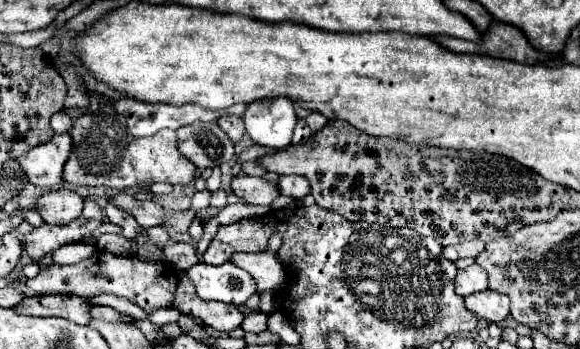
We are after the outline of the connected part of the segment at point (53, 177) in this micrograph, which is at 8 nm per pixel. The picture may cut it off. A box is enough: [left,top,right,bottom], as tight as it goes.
[16,133,72,187]

